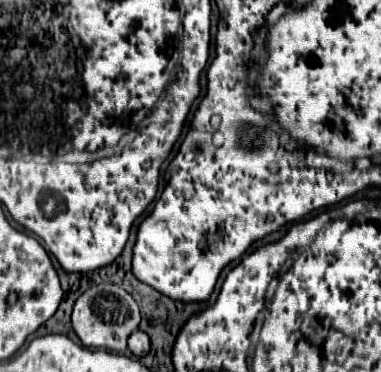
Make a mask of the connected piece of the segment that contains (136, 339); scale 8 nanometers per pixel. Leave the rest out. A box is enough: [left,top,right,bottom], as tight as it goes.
[127,330,149,356]

